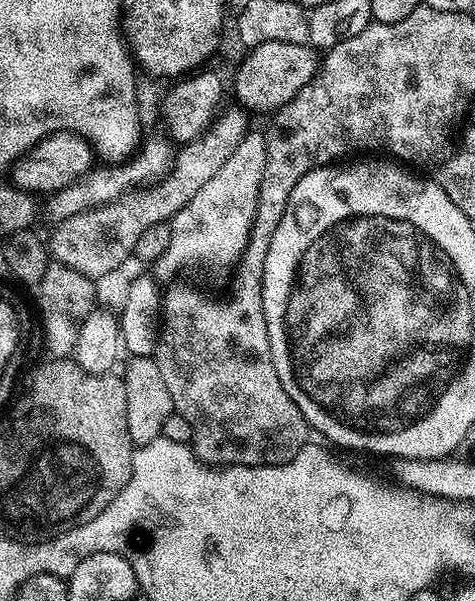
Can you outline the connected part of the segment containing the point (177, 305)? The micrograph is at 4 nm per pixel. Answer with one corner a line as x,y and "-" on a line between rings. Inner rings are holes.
264,237
248,243
233,270
234,282
227,297
209,297
194,285
174,285
162,298
163,327
152,354
163,374
174,410
192,426
191,446
203,464
215,468
228,465
283,465
290,462
308,443
310,429
300,405
284,391
270,354
266,316
262,306
264,259
268,246

